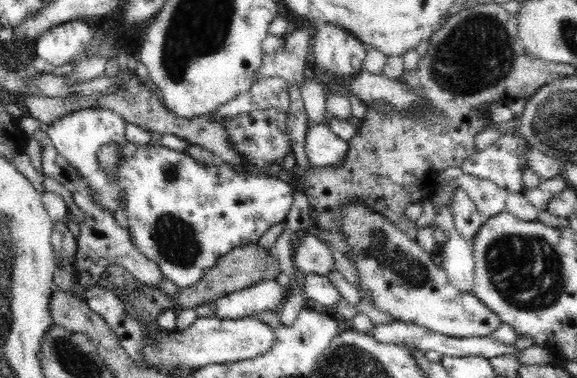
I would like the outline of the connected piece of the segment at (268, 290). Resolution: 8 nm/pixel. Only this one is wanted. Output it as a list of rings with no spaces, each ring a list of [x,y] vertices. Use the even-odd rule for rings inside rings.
[[[278,279],[260,280],[248,288],[231,292],[215,300],[215,316],[223,319],[250,317],[254,312],[278,310],[287,291]]]

